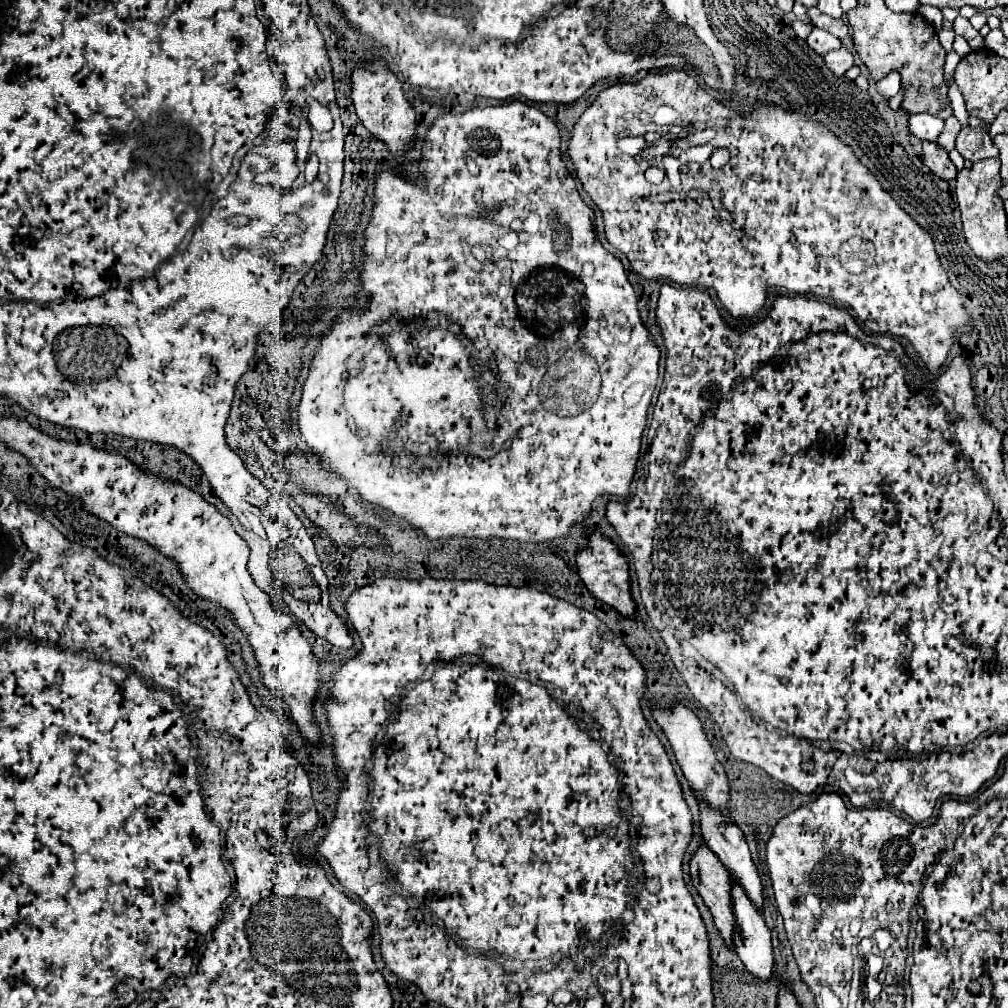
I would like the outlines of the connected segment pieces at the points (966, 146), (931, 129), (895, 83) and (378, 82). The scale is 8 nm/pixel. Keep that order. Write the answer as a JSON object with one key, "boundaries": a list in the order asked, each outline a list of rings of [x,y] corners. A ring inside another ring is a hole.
{"boundaries":[[[[961,128],[955,148],[969,162],[999,156],[989,132],[983,130],[983,128]]],[[[919,112],[917,116],[909,118],[909,130],[921,138],[921,140],[937,140],[939,134],[945,128],[945,120],[941,120],[939,116],[929,116],[929,112]]],[[[891,72],[891,74],[887,74],[883,80],[877,82],[877,90],[879,90],[885,98],[895,96],[895,94],[899,92],[899,88],[901,88],[901,76],[899,76],[899,72]]],[[[377,60],[371,66],[359,66],[353,70],[351,98],[353,98],[357,116],[363,122],[363,126],[375,138],[383,140],[391,152],[403,152],[407,146],[413,144],[415,112],[401,90],[401,82],[397,80],[397,76],[391,70],[387,70],[383,60]]]]}

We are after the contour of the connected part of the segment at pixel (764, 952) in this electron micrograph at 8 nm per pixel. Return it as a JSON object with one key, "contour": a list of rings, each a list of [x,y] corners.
{"contour":[[[733,884],[733,908],[737,916],[737,928],[733,936],[737,956],[741,956],[741,962],[745,968],[749,968],[749,972],[753,972],[753,976],[771,980],[775,972],[771,932],[737,884]]]}

